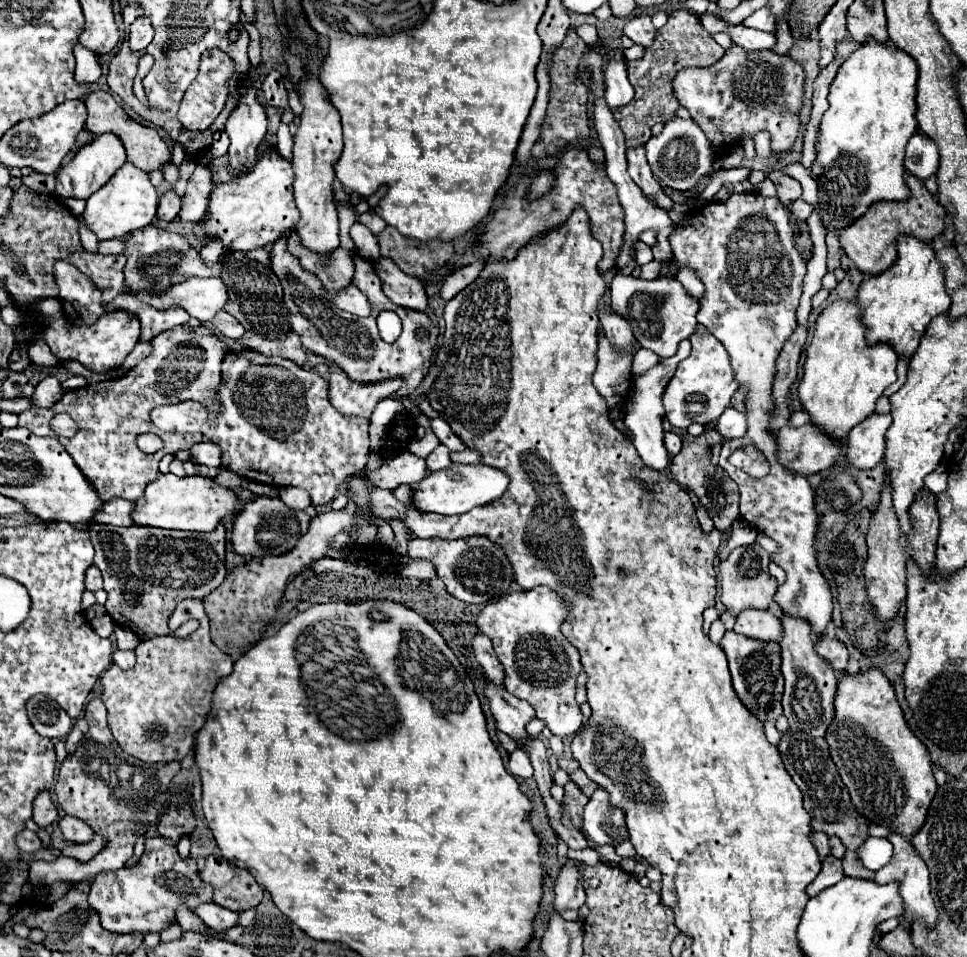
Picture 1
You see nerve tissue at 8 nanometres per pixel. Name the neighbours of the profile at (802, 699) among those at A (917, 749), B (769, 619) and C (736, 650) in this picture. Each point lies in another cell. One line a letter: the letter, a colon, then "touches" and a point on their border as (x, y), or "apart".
A: touches (834, 707)
B: touches (782, 629)
C: touches (783, 677)

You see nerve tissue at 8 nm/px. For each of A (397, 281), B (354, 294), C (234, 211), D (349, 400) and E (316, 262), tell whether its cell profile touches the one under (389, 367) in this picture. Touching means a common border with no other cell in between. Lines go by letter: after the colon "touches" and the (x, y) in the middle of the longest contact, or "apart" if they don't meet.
A: touches (386, 295)
B: touches (351, 312)
C: touches (277, 238)
D: touches (375, 383)
E: touches (302, 265)

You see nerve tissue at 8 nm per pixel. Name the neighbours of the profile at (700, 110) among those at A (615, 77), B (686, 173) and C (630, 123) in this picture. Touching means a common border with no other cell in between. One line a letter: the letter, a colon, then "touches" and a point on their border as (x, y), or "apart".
A: apart
B: touches (708, 138)
C: touches (686, 67)

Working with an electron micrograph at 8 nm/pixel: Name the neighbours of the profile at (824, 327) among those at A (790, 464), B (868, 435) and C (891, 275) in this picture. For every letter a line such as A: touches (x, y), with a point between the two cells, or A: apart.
A: touches (825, 434)
B: touches (855, 426)
C: touches (864, 334)

